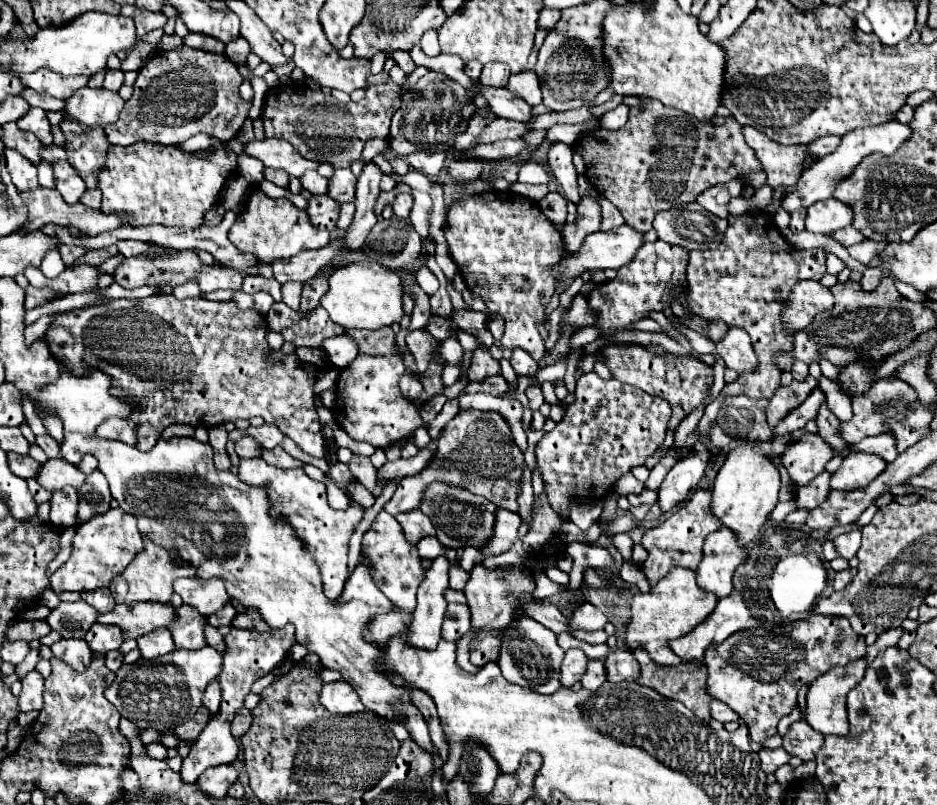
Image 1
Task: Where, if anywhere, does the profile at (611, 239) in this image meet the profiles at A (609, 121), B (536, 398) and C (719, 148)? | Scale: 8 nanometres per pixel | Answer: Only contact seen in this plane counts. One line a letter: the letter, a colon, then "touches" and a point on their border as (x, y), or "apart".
A: apart
B: apart
C: touches (634, 228)

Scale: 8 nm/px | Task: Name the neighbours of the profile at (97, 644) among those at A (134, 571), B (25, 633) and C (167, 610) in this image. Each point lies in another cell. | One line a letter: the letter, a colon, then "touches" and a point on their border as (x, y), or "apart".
A: apart
B: apart
C: touches (114, 625)

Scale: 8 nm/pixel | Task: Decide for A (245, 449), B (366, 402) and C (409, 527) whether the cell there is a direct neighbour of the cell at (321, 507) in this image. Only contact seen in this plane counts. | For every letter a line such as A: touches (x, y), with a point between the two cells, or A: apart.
A: touches (250, 458)
B: apart
C: apart

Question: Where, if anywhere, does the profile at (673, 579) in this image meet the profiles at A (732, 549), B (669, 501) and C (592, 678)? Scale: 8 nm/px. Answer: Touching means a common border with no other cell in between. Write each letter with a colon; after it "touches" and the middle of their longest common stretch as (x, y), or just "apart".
A: touches (702, 586)
B: apart
C: apart

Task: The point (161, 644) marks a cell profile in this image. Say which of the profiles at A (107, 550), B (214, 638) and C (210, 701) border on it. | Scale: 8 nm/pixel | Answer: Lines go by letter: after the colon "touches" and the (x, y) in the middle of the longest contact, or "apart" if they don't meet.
A: apart
B: apart
C: apart

